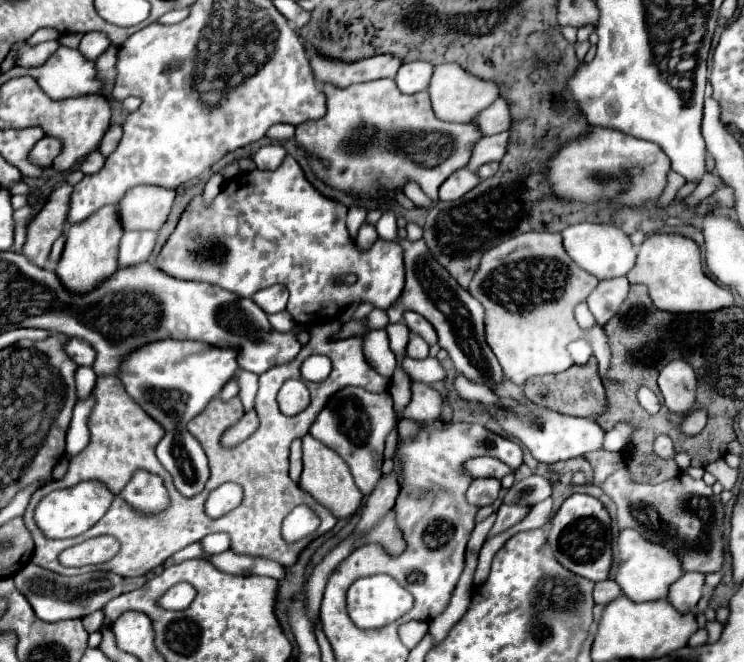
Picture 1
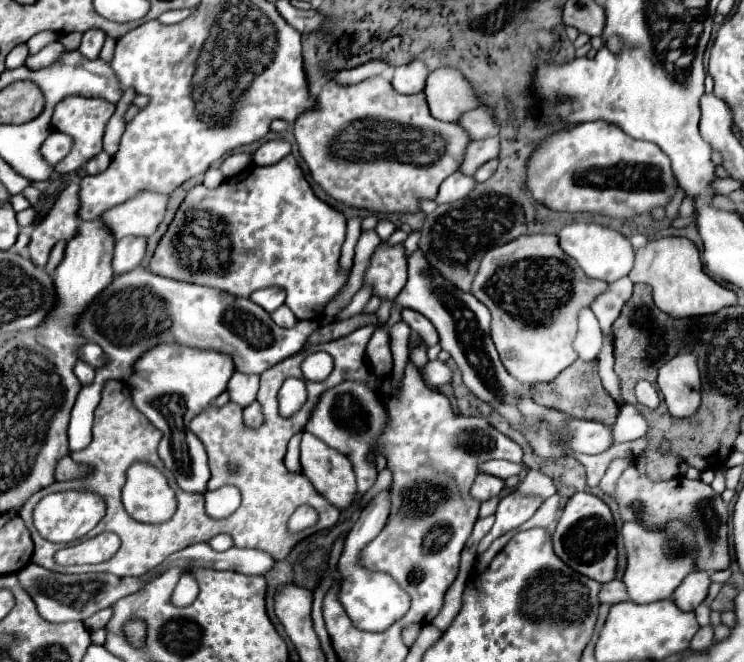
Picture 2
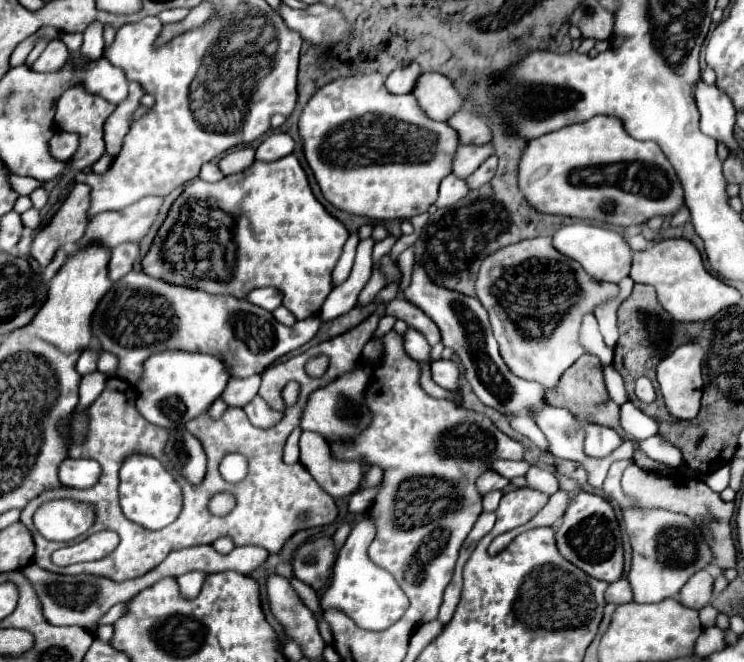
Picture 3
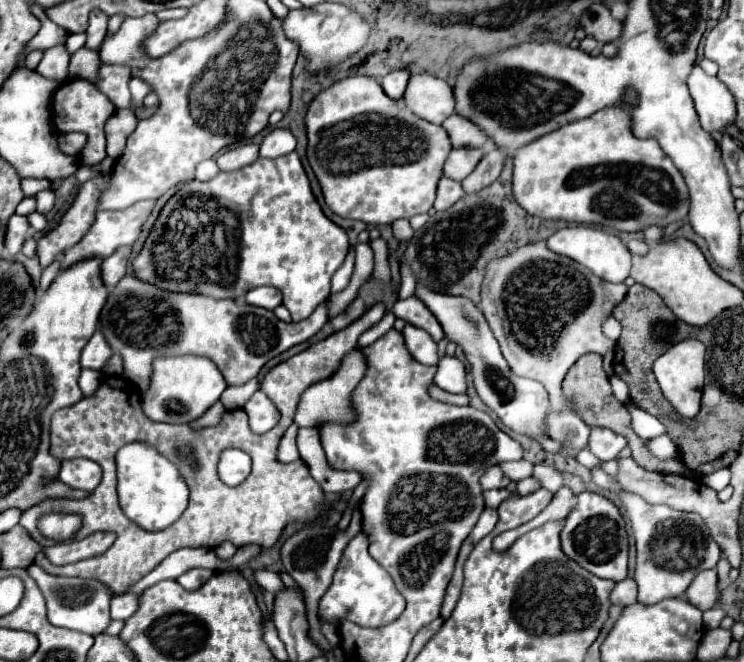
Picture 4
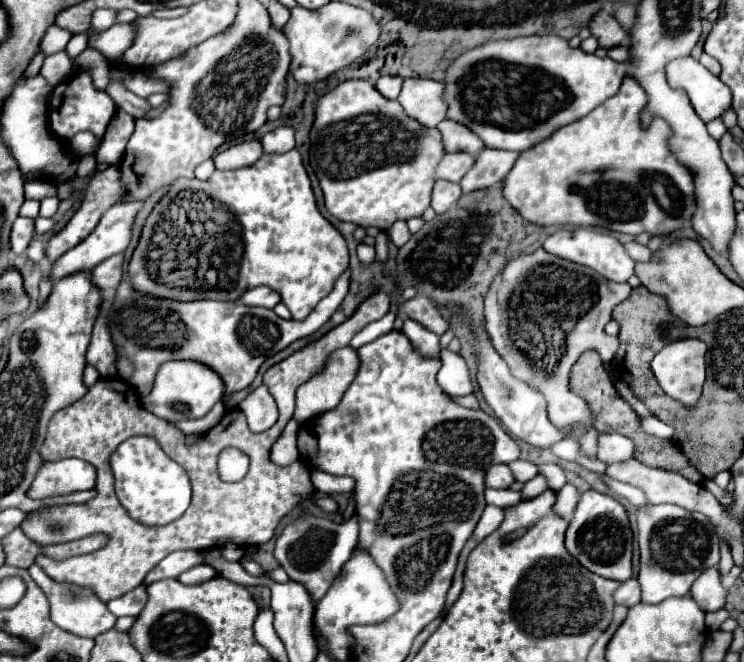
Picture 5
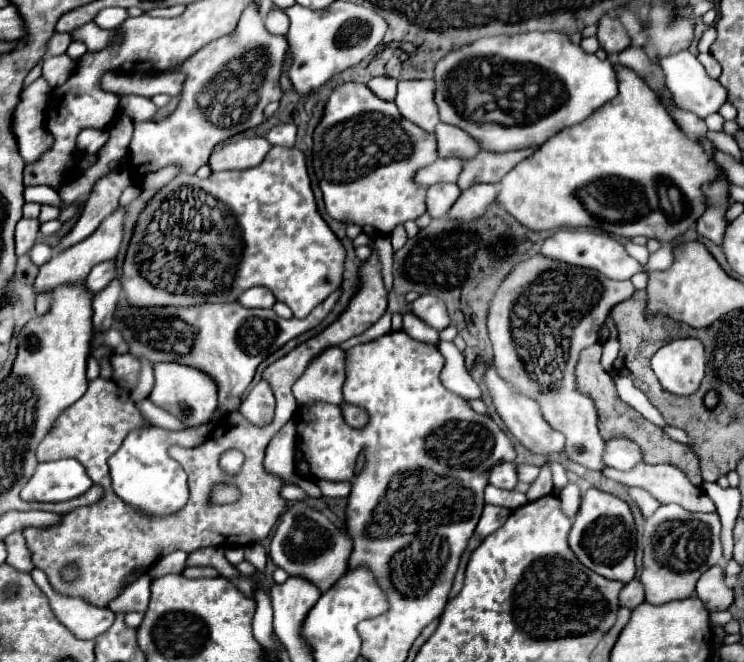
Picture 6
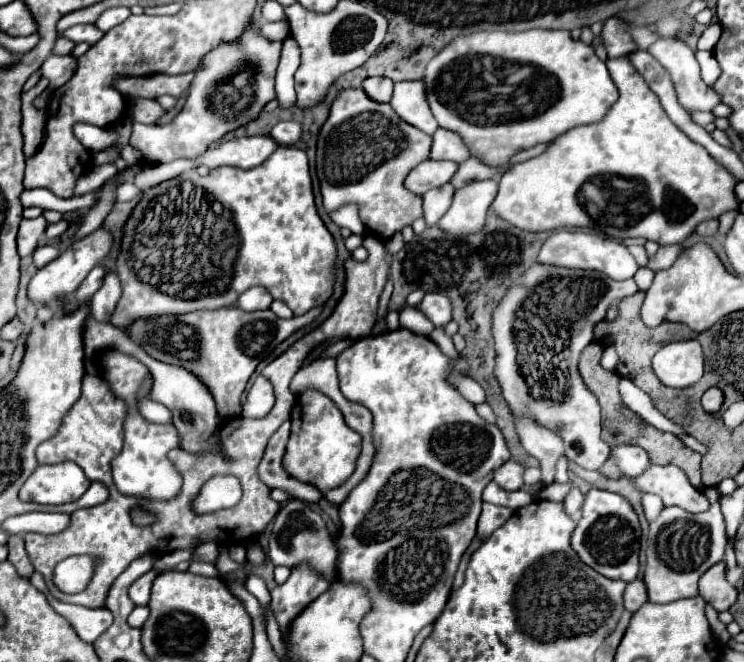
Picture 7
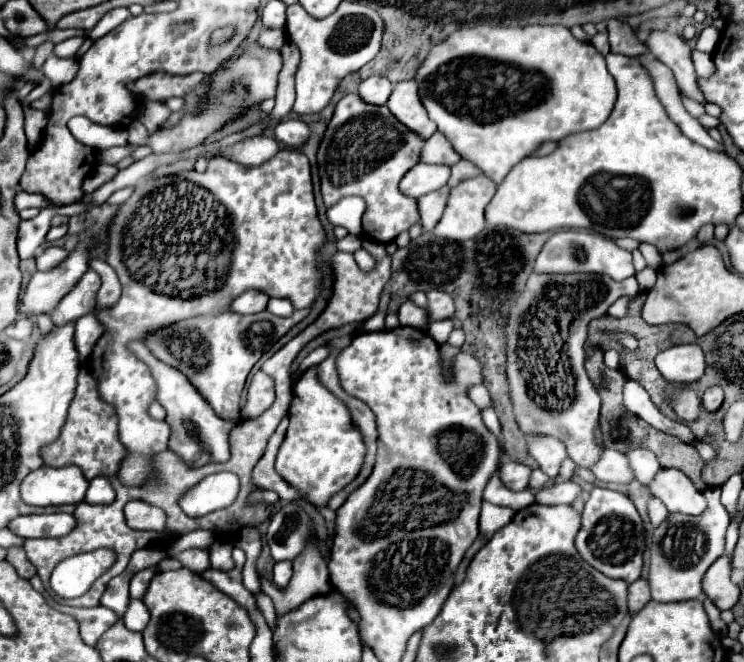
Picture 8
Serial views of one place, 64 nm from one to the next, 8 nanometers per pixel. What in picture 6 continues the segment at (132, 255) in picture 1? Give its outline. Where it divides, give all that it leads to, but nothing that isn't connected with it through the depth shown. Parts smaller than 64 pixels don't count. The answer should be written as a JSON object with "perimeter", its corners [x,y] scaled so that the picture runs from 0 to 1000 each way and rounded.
{"perimeter":[[[145,393],[145,396],[137,396],[124,405],[113,432],[118,441],[134,441],[151,420],[156,420],[156,402],[151,393]]]}

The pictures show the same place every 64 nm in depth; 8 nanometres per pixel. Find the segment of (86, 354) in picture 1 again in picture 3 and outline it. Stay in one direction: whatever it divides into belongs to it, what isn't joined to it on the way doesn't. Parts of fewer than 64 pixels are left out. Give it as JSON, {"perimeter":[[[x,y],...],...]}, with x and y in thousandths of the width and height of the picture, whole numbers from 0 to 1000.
{"perimeter":[[[140,532],[134,538],[134,544],[132,544],[132,559],[145,565],[145,568],[153,568],[156,559],[159,559],[159,541],[153,535],[148,535],[148,532]]]}

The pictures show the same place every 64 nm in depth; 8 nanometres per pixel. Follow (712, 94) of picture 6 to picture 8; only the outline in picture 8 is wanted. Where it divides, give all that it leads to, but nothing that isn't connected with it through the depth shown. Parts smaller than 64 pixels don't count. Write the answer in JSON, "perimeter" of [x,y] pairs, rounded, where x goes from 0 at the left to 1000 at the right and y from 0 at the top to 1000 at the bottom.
{"perimeter":[[[876,45],[868,60],[874,79],[892,94],[909,115],[911,133],[922,148],[930,148],[941,157],[946,157],[946,142],[938,133],[938,115],[933,112],[933,100],[927,91],[927,69],[909,51],[901,51],[895,45]]]}

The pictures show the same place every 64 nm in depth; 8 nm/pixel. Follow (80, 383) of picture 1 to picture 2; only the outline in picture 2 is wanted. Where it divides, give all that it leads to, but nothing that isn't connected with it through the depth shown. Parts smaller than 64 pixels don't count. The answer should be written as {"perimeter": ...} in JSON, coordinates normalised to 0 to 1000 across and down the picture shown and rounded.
{"perimeter":[[[105,544],[105,547],[102,547],[99,565],[105,568],[105,574],[108,574],[110,580],[121,580],[121,577],[126,574],[126,556],[124,556],[118,547],[113,547],[113,544]]]}

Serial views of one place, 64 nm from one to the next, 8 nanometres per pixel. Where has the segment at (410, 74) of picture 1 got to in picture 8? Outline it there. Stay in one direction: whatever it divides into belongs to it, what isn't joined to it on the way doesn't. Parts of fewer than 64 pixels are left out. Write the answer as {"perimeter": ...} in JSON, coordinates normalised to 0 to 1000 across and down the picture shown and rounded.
{"perimeter":[[[497,115],[492,118],[484,133],[481,133],[481,145],[492,154],[492,157],[505,157],[513,160],[519,157],[519,151],[524,148],[524,136],[527,136],[527,124],[513,118],[513,115]]]}

